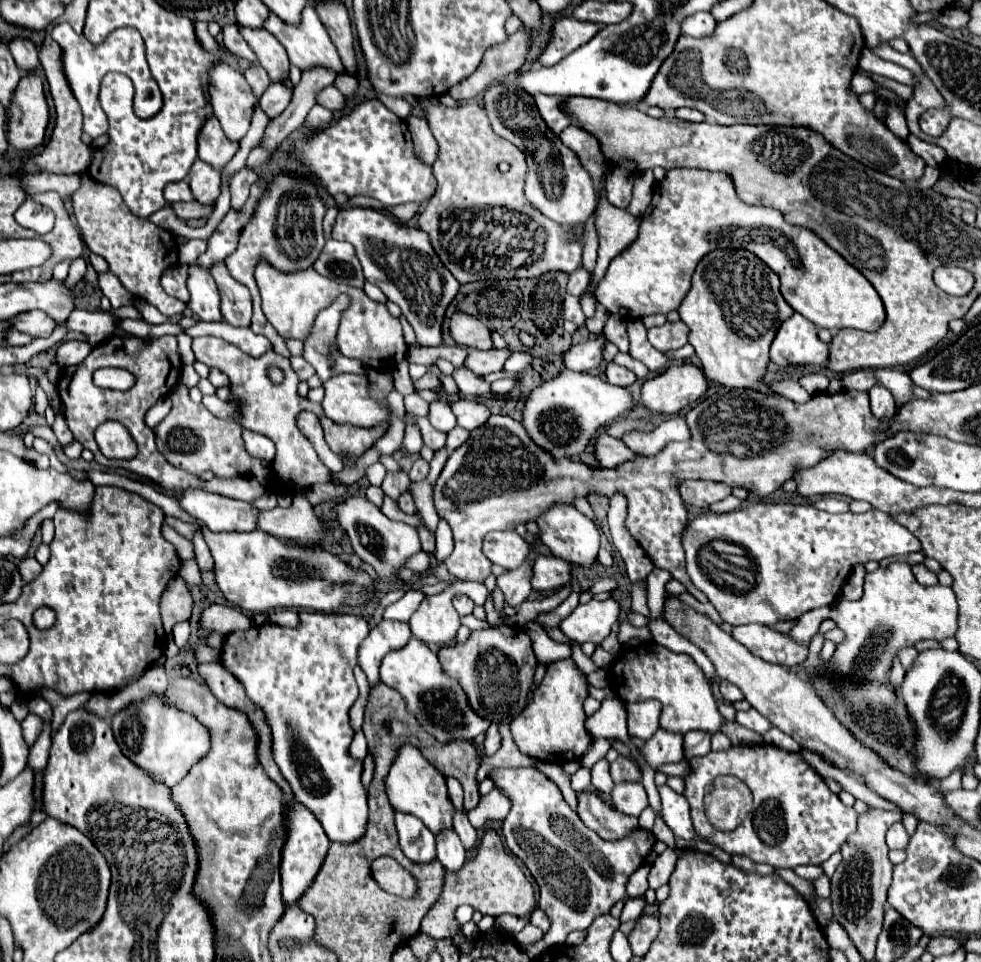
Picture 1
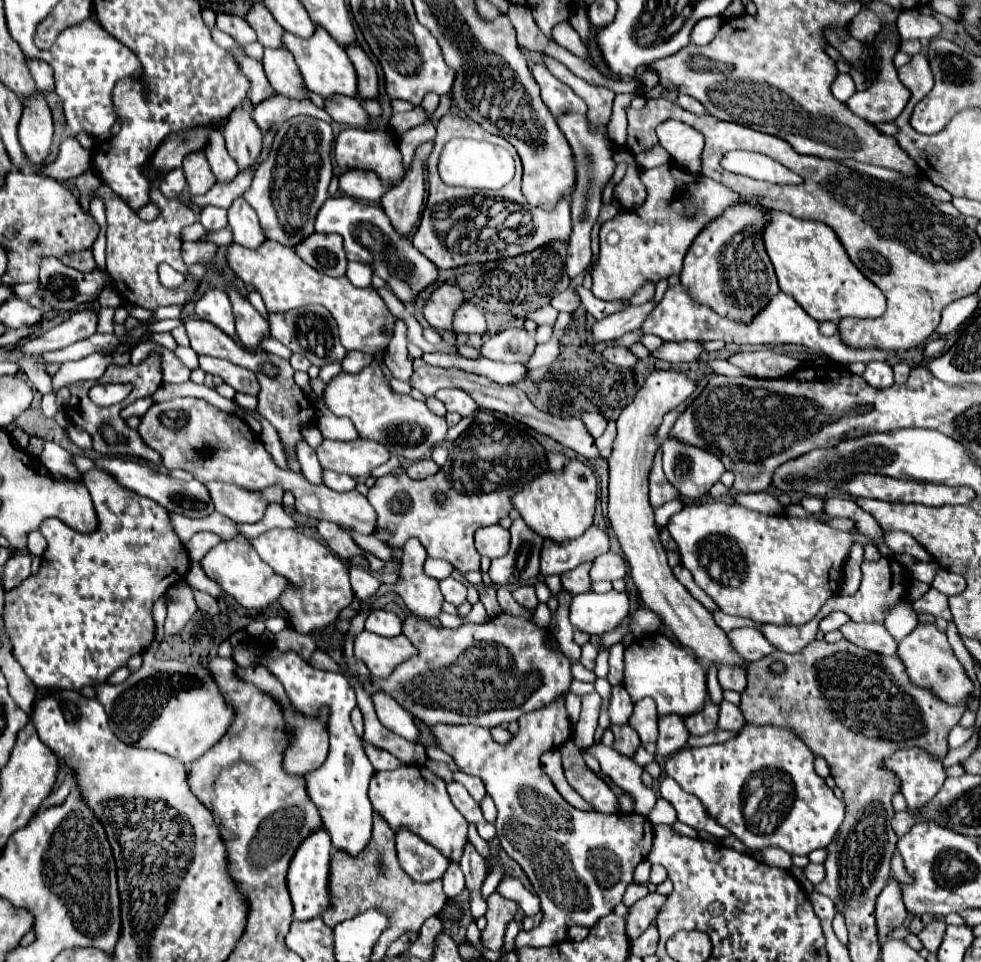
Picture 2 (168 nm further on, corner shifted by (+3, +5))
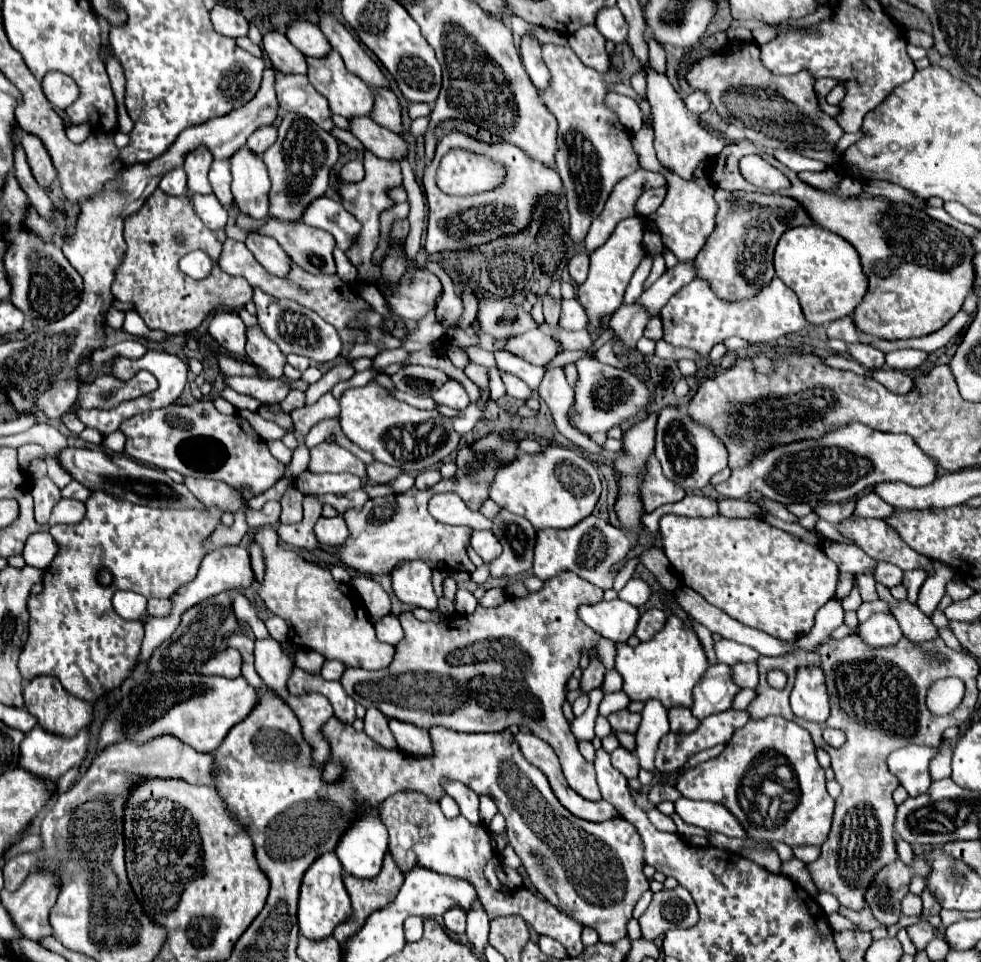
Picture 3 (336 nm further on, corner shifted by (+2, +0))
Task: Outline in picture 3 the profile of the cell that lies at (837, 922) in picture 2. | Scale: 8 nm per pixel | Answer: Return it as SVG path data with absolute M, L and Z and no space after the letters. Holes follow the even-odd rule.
M820 892L820 894L816 896L816 902L822 906L822 910L824 910L826 914L834 914L834 912L838 912L838 910L840 910L840 904L836 902L836 898L834 898L832 894Z

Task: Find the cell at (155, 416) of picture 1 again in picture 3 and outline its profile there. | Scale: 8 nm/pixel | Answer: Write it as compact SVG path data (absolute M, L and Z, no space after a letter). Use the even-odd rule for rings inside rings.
M116 430L112 434L108 434L102 442L106 448L110 448L112 452L122 452L124 450L124 444L126 444L126 436L122 430Z

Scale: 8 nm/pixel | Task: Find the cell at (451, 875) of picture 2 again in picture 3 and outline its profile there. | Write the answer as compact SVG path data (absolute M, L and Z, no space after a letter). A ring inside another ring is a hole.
M452 906L446 914L444 914L444 924L448 930L462 934L466 930L466 914L460 906Z

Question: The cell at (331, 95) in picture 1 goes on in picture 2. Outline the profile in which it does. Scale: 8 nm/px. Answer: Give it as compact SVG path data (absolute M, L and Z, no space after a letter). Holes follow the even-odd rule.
M335 95L331 99L325 99L325 111L333 117L333 121L349 127L365 127L371 121L357 97Z

